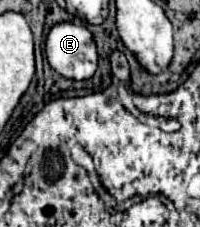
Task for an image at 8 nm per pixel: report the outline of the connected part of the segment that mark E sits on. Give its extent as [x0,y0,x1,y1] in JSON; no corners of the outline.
[45,24,97,80]

